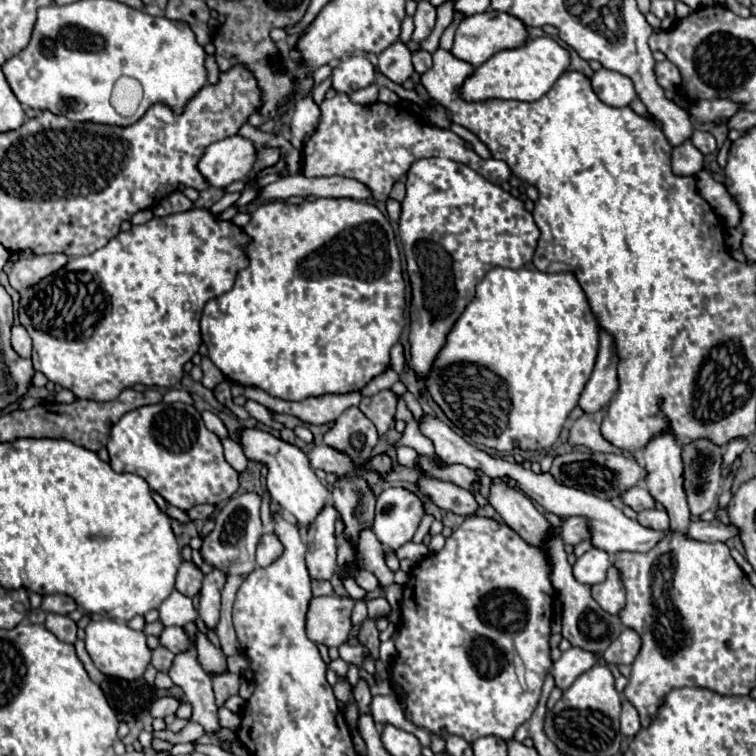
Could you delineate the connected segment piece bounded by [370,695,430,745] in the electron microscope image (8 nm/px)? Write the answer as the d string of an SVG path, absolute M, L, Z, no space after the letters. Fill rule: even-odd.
M394 695L374 696L370 703L370 713L372 713L372 717L378 727L382 727L384 723L392 723L392 725L396 725L400 729L406 729L406 731L414 733L422 741L422 745L430 745L430 737L404 717L404 713L402 713L402 709L400 709L400 705L398 705Z

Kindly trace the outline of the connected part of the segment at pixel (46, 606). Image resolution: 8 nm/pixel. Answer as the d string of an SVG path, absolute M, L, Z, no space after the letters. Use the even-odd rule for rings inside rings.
M46 595L44 601L42 601L42 609L44 611L52 611L52 613L60 613L60 615L68 615L72 611L78 609L76 601L72 597L66 597L66 595Z

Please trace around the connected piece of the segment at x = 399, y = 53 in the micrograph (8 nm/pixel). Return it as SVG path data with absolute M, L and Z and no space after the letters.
M394 43L378 55L378 71L394 83L404 83L414 73L412 53L406 43Z

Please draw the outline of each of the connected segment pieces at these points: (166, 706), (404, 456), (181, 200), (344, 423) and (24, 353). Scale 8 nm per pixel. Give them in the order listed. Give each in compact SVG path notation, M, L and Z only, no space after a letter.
M162 697L162 699L156 699L150 707L150 715L152 717L168 717L168 715L174 715L178 711L178 707L182 705L180 699L176 697Z
M400 445L398 447L398 453L396 453L396 461L400 463L400 465L404 465L404 467L414 467L414 461L416 461L416 451L412 449L412 447L404 447L404 445Z
M174 191L166 199L162 199L160 205L156 205L152 211L154 211L156 217L164 217L164 215L172 215L172 213L190 211L192 207L194 207L194 203L182 191Z
M358 407L346 409L324 435L326 445L346 451L356 465L362 465L370 457L376 441L378 433L374 423Z
M20 323L12 327L12 347L20 357L30 357L32 353L32 337Z

